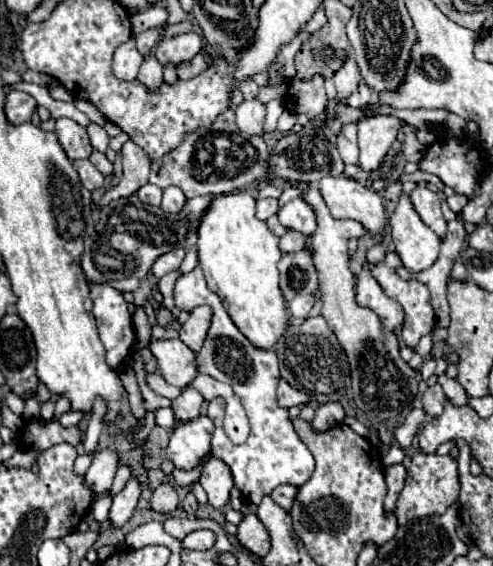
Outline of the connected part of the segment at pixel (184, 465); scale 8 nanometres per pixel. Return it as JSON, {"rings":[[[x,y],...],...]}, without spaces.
{"rings":[[[198,416],[192,422],[174,428],[168,444],[168,458],[180,470],[192,470],[202,454],[210,450],[214,424],[208,416]]]}

